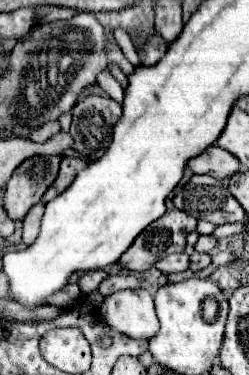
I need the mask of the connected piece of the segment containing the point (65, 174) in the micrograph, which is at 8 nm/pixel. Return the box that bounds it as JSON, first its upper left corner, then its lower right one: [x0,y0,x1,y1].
[42,158,88,204]

